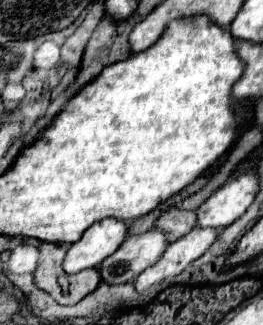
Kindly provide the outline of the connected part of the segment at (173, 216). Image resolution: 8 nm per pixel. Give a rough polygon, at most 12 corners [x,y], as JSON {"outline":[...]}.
{"outline":[[172,207],[154,227],[174,243],[196,225],[194,211]]}

